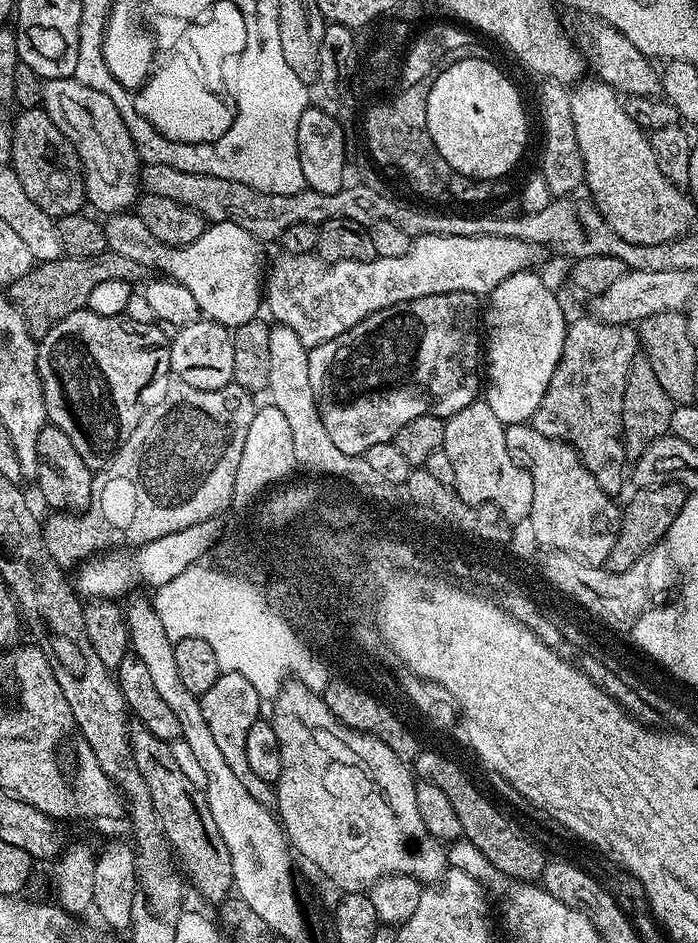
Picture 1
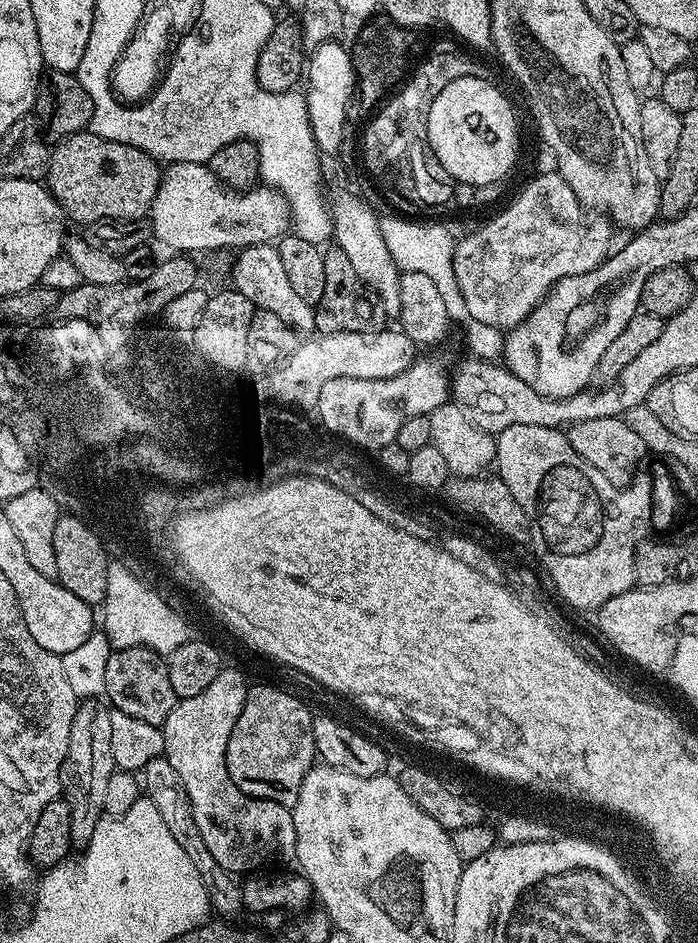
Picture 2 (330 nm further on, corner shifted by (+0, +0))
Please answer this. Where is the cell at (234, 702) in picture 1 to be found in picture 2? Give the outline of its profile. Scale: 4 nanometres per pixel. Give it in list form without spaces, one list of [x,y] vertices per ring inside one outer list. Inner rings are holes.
[[[221,667],[218,678],[214,678],[214,682],[210,682],[210,686],[202,690],[202,694],[183,697],[174,706],[174,710],[170,710],[162,725],[163,756],[170,762],[170,766],[174,766],[178,778],[182,778],[182,786],[186,786],[186,794],[194,810],[194,822],[198,822],[198,830],[202,830],[202,842],[206,842],[206,850],[214,854],[214,862],[233,874],[248,874],[267,864],[280,864],[283,860],[292,862],[296,859],[296,831],[292,809],[278,802],[248,796],[232,781],[226,770],[226,746],[230,742],[234,722],[238,722],[238,714],[242,714],[244,709],[249,687],[249,681],[244,681],[244,676],[238,669]]]

